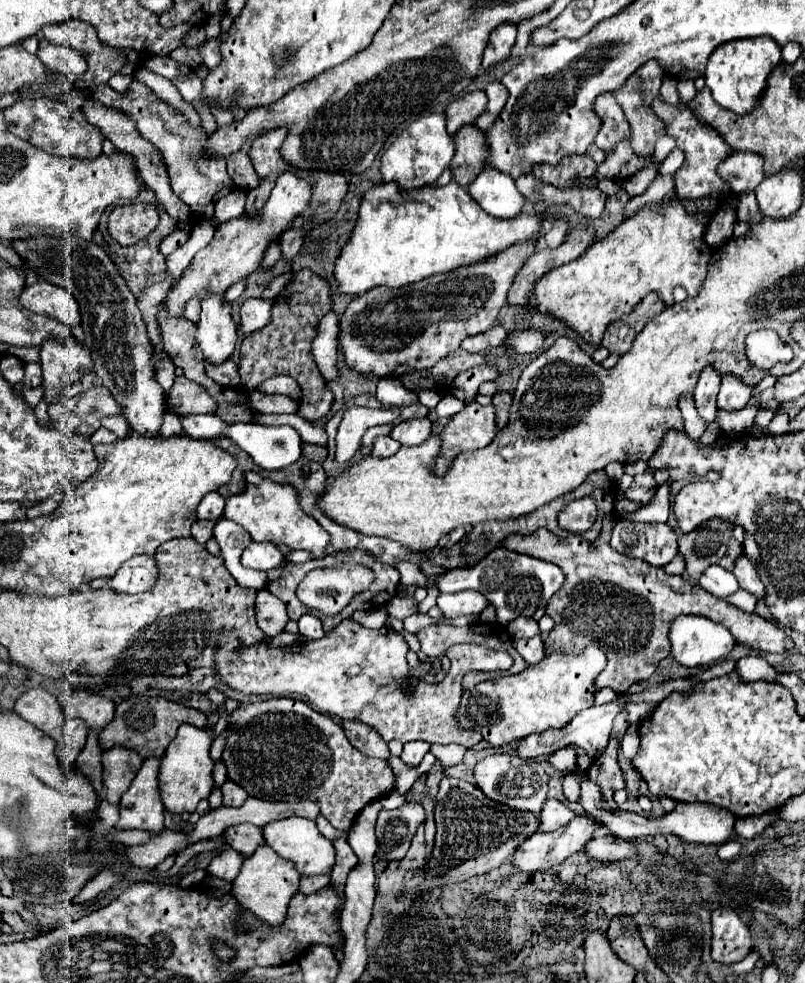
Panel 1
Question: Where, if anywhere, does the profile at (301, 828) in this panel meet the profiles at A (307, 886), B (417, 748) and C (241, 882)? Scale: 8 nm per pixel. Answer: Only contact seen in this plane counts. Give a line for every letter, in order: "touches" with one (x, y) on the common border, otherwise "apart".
A: touches (315, 874)
B: apart
C: touches (284, 858)

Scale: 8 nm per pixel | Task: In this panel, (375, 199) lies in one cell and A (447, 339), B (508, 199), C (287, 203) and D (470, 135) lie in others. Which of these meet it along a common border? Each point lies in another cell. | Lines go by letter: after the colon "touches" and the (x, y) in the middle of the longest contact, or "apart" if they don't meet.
A: touches (444, 273)
B: touches (490, 214)
C: apart
D: touches (459, 184)

